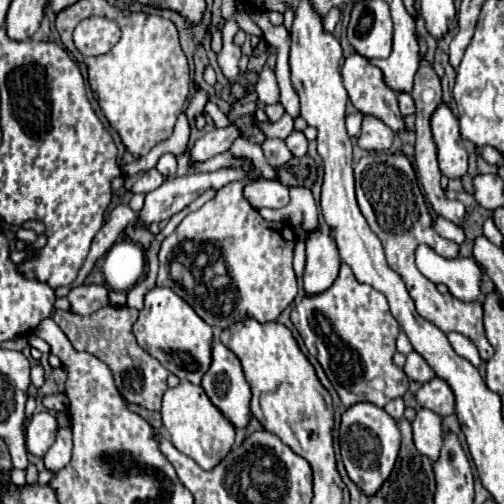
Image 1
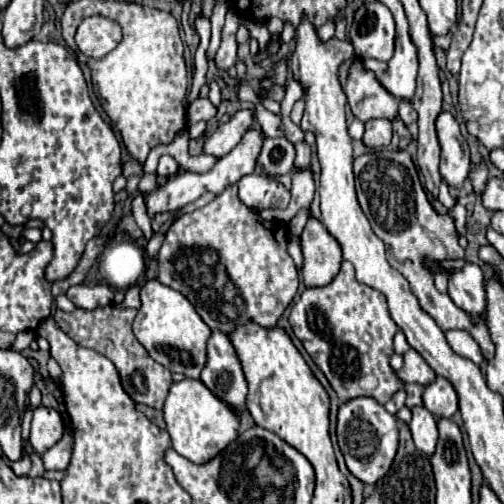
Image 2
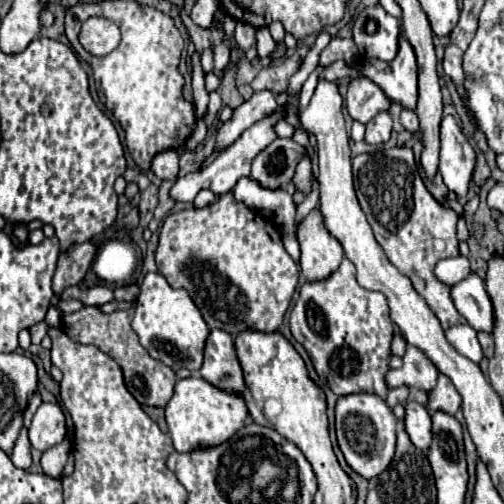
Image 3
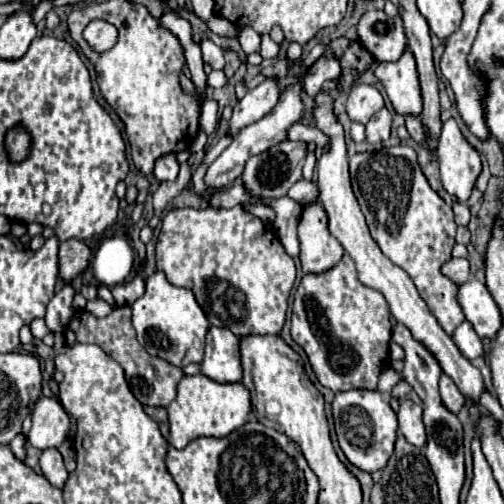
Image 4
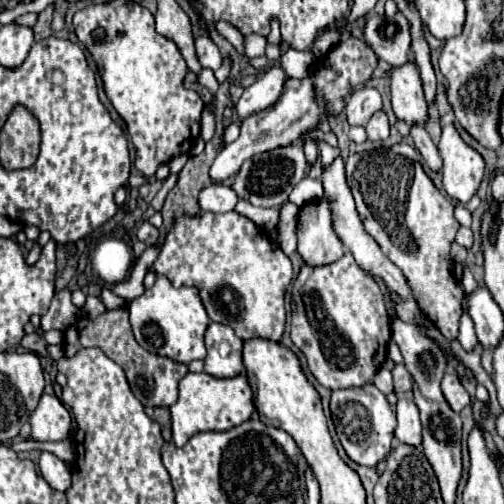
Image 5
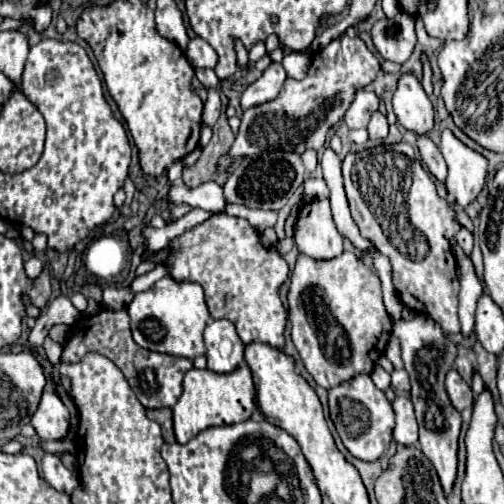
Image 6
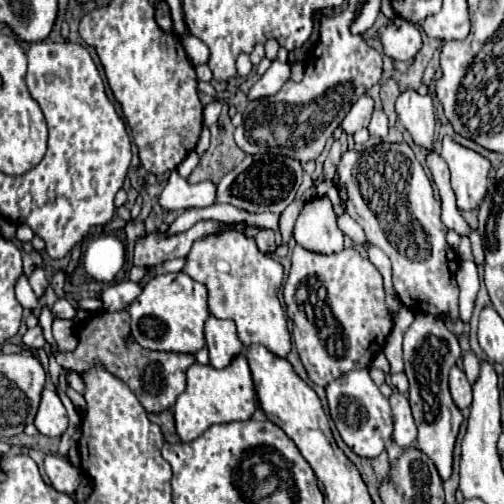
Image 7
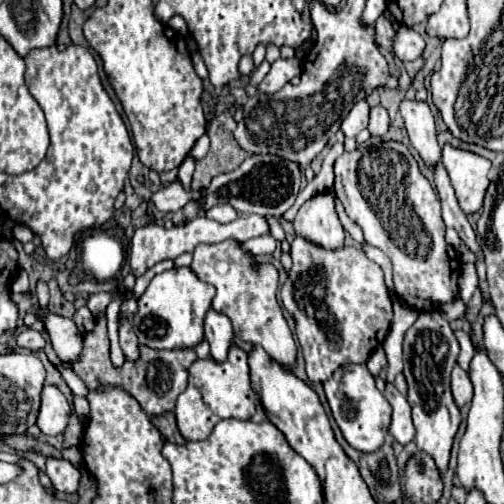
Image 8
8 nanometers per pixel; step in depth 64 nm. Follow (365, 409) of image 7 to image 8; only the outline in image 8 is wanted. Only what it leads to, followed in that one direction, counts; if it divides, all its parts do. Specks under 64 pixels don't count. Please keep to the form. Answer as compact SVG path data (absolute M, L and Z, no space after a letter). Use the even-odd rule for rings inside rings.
M348 364L346 368L338 368L330 380L324 382L324 392L328 398L328 404L332 408L332 416L336 424L340 426L344 438L360 452L374 452L384 444L384 436L388 434L388 424L390 424L390 404L382 396L382 392L374 384L374 376L368 372L366 364Z

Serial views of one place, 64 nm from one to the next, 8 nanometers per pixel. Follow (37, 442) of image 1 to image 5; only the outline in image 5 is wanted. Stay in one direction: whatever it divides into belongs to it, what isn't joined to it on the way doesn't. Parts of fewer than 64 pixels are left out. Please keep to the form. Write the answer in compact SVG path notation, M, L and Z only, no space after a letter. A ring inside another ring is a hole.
M42 394L30 424L34 440L64 440L70 432L70 412L54 394Z

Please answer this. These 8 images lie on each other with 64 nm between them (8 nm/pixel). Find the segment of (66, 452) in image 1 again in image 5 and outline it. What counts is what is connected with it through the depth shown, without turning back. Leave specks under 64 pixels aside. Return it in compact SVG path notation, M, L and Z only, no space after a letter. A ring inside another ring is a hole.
M42 452L40 456L40 472L44 476L44 480L60 492L66 492L72 486L72 472L64 466L64 462L60 458L56 458L50 452Z

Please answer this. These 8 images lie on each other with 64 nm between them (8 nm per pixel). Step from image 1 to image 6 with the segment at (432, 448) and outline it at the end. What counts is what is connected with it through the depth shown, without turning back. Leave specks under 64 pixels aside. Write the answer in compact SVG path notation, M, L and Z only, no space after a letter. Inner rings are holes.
M396 396L392 402L396 414L394 426L394 440L402 446L416 446L418 444L418 424L414 418L414 406L408 396Z

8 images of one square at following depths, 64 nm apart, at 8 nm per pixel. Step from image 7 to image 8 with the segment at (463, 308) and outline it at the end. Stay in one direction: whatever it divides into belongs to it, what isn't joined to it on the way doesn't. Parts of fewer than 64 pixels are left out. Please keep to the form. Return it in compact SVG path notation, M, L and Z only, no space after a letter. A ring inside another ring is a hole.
M463 263L461 265L458 287L459 298L462 298L462 300L468 304L470 296L472 296L474 290L478 288L478 276L476 276L476 266L474 266L474 264Z

